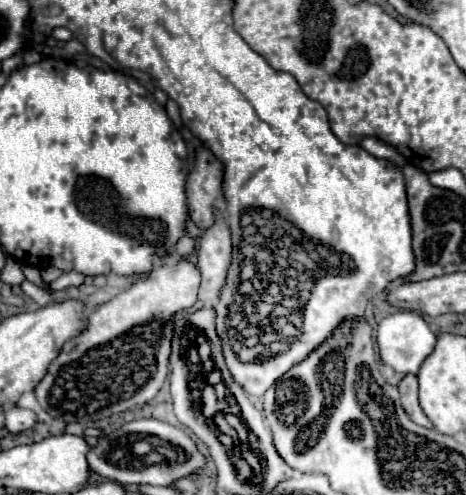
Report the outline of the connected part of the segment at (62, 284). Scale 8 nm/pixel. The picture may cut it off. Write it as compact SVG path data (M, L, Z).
M66 272L58 280L50 282L50 288L52 290L66 290L70 286L80 286L82 282L84 282L84 276L82 274L78 274L78 272Z

